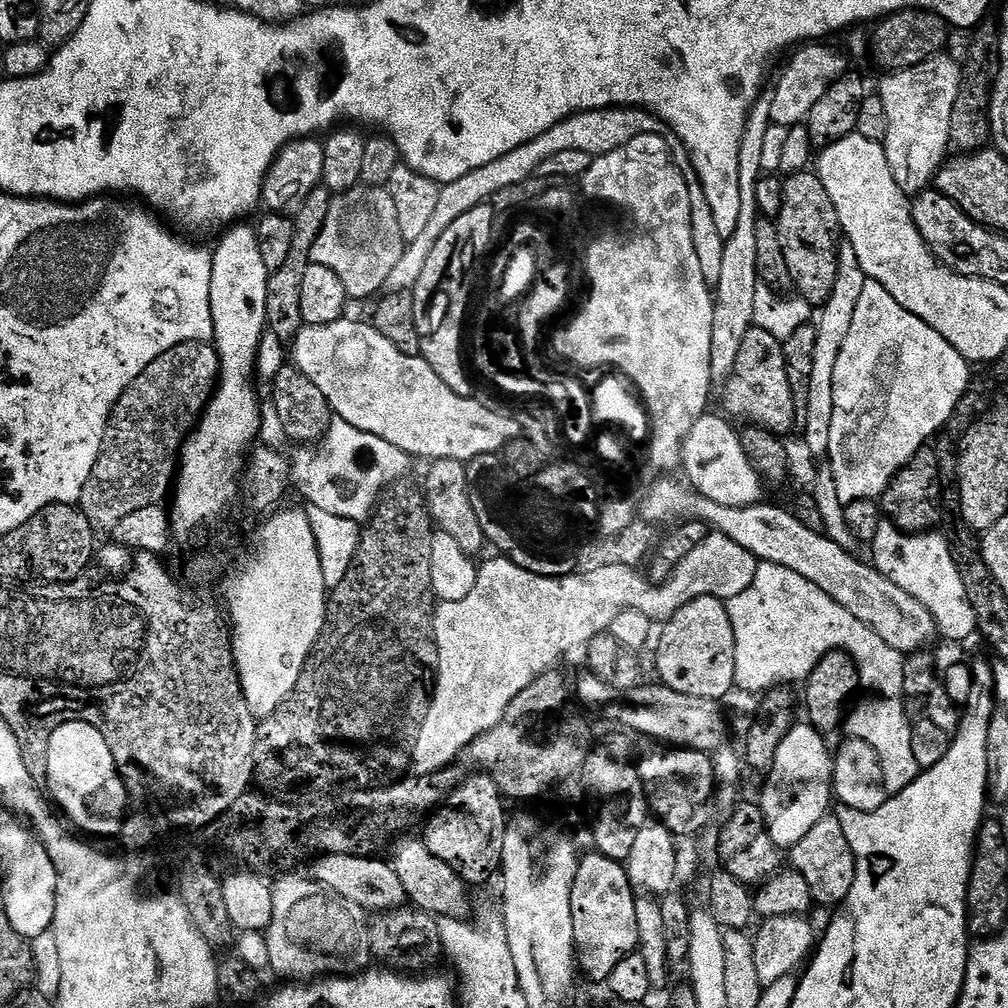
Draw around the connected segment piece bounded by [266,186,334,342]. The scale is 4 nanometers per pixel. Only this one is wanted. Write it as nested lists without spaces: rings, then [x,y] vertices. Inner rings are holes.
[[[323,186],[315,188],[302,204],[302,210],[298,210],[292,220],[294,226],[294,242],[290,246],[290,258],[277,272],[271,273],[268,278],[266,290],[266,318],[267,329],[271,331],[281,342],[295,340],[301,328],[305,327],[302,318],[302,274],[306,274],[306,266],[312,259],[312,247],[322,234],[322,226],[326,226],[326,214],[330,214],[330,202],[334,193]]]

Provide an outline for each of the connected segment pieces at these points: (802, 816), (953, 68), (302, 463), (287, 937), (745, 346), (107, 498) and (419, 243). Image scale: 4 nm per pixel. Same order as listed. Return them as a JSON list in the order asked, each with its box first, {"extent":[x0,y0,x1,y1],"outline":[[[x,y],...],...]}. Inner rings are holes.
[{"extent":[758,722,833,850],"outline":[[[807,722],[793,723],[792,729],[782,738],[778,746],[778,754],[774,758],[774,766],[767,773],[768,785],[764,788],[764,797],[758,800],[764,810],[764,821],[768,827],[770,838],[781,850],[791,850],[814,826],[818,826],[821,818],[829,815],[828,803],[833,803],[832,787],[833,753],[828,753],[824,745],[825,737]]]},{"extent":[878,54,961,198],"outline":[[[941,54],[913,68],[887,73],[878,89],[882,106],[886,106],[886,122],[888,123],[888,133],[882,142],[884,153],[890,162],[890,174],[894,174],[894,182],[898,182],[904,195],[909,198],[915,198],[933,187],[936,171],[949,155],[950,110],[954,110],[954,98],[958,98],[960,70],[961,65],[957,61],[955,64],[948,54]]]},{"extent":[291,418,410,522],"outline":[[[339,418],[333,419],[328,433],[315,445],[314,451],[316,453],[312,457],[291,457],[291,487],[297,488],[305,501],[319,509],[357,522],[367,521],[371,517],[384,489],[401,483],[407,477],[404,475],[410,464],[410,457],[398,450],[398,446],[390,446],[386,438],[366,434],[366,430],[358,430],[358,426],[350,426],[350,422]]]},{"extent":[265,876,374,982],"outline":[[[280,876],[272,884],[274,918],[265,935],[266,947],[270,950],[268,968],[276,971],[284,982],[315,982],[321,978],[358,976],[369,971],[374,964],[369,913],[358,906],[358,902],[350,902],[350,898],[342,898],[342,894],[334,894],[315,879],[305,876]]]},{"extent":[722,326,798,438],"outline":[[[753,326],[748,331],[738,349],[730,378],[722,385],[722,392],[723,411],[733,421],[745,420],[745,425],[762,428],[781,438],[787,437],[787,432],[795,424],[797,427],[798,413],[790,390],[790,378],[786,378],[784,346],[778,338],[774,338],[774,334],[766,334],[766,330]]]},{"extent":[79,340,221,530],"outline":[[[191,340],[185,344],[166,350],[118,398],[112,407],[112,416],[108,419],[108,429],[104,431],[102,450],[98,454],[98,462],[94,462],[94,470],[82,490],[79,509],[97,530],[110,530],[122,522],[134,510],[142,510],[142,506],[161,503],[169,495],[178,471],[178,457],[181,448],[191,437],[195,427],[204,415],[209,400],[221,379],[220,355],[211,343],[202,340]]]},{"extent":[387,108,665,292],"outline":[[[599,108],[579,112],[558,122],[558,126],[550,126],[550,130],[538,134],[538,138],[530,138],[530,142],[510,150],[510,154],[502,154],[502,158],[494,158],[494,162],[486,162],[486,166],[478,166],[478,170],[470,170],[470,174],[462,174],[462,178],[443,185],[438,194],[438,207],[435,208],[430,223],[423,234],[405,247],[402,259],[390,274],[387,291],[406,292],[415,288],[418,277],[426,266],[426,258],[430,258],[430,250],[434,250],[434,242],[438,242],[438,238],[446,234],[446,230],[457,218],[462,218],[462,214],[474,210],[479,204],[489,203],[498,194],[498,190],[506,190],[506,186],[514,186],[517,182],[526,182],[536,175],[539,164],[553,158],[554,154],[582,150],[595,158],[603,152],[618,150],[618,146],[626,146],[626,142],[634,142],[634,138],[642,134],[661,135],[665,128],[663,120],[643,108]]]}]

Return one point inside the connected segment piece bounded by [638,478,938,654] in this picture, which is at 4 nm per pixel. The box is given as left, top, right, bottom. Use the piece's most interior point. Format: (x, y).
(774, 535)

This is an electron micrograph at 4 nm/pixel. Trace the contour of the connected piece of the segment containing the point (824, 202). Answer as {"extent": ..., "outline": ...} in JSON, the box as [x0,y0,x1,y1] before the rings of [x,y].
{"extent":[774,170,842,306],"outline":[[[805,170],[784,180],[782,210],[774,220],[778,238],[782,242],[782,254],[786,254],[786,270],[792,279],[791,287],[797,288],[799,299],[813,306],[823,306],[834,290],[834,278],[838,278],[842,233],[838,222],[838,210],[826,194],[819,175]]]}

